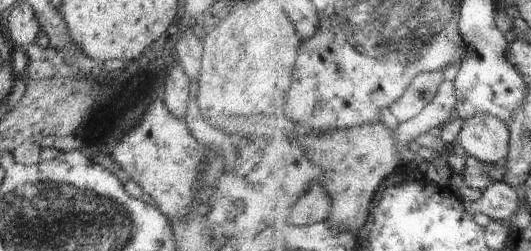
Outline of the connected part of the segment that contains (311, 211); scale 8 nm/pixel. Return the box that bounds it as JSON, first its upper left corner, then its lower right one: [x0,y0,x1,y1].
[290,186,334,226]

